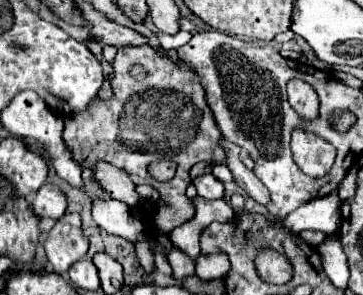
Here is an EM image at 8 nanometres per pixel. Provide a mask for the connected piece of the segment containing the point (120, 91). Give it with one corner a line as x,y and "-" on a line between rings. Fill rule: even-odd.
149,45
119,47
111,79
113,97
95,99
87,113
69,115
63,129
65,145
73,151
73,159
77,159
81,167
95,171
99,161
107,161
109,165
123,169
135,185
145,183
159,191
161,201
165,203
155,215
159,233
169,233
173,227
179,227
195,215
195,205
183,197
183,191
191,183
189,169
199,161
221,163
225,159
225,151
219,145
219,127
205,103
205,91
199,85
199,77
183,61
179,61
181,67
177,67
177,59
177,51
161,55
-
133,65
147,73
143,81
135,81
129,75
-
155,159
177,163
177,173
171,181
159,183
149,175
147,165

